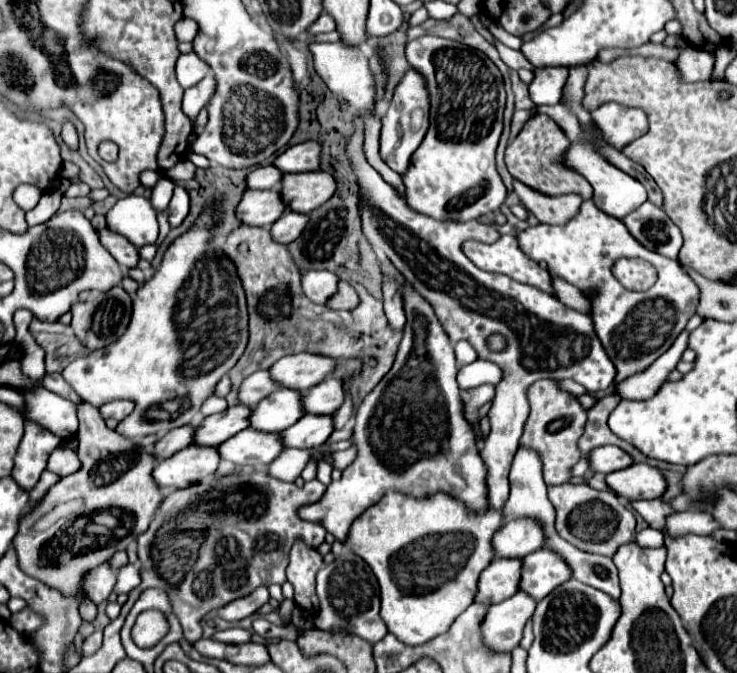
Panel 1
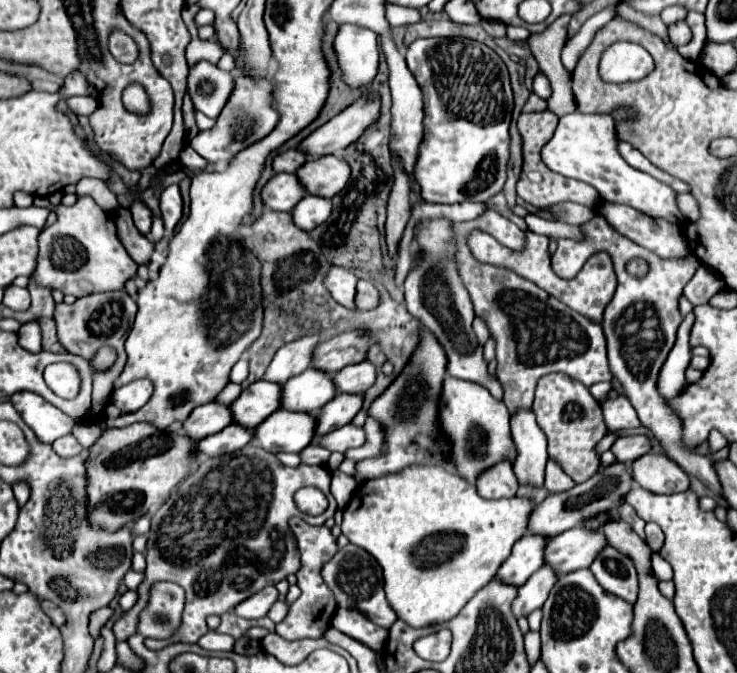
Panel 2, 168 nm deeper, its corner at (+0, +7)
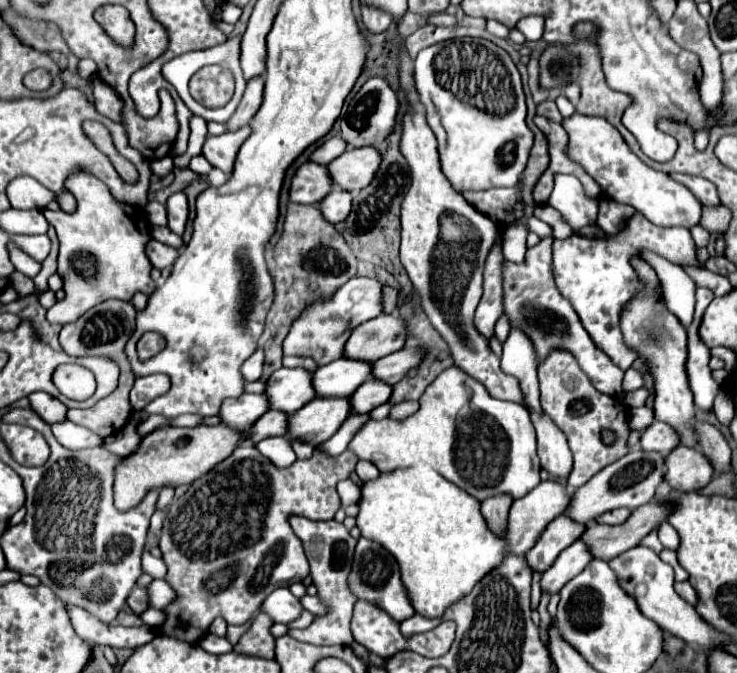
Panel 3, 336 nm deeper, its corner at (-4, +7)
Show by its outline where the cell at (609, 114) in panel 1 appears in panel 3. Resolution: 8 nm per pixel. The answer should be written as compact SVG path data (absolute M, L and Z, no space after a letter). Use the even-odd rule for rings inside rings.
M670 174L674 180L684 184L704 206L720 206L720 198L716 194L716 186L704 178L698 176L686 176L686 174Z

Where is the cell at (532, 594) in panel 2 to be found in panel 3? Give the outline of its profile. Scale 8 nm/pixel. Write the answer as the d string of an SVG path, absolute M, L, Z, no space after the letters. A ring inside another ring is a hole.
M576 540L572 546L568 546L558 558L556 562L542 574L542 588L548 590L550 594L560 592L560 588L574 578L576 574L580 574L590 562L594 560L594 554L590 552L590 548L586 546L586 542Z

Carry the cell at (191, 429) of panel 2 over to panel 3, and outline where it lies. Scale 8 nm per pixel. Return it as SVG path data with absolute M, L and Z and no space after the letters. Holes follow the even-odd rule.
M242 394L240 398L224 400L220 416L224 424L248 432L254 426L254 422L268 410L270 410L270 402L266 394Z

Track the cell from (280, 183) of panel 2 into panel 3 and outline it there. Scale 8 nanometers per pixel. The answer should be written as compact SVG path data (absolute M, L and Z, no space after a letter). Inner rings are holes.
M306 162L292 178L290 200L298 204L318 204L332 190L334 180L330 178L328 166Z

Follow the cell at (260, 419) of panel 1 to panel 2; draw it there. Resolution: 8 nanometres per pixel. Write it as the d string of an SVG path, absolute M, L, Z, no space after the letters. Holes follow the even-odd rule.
M308 368L282 384L280 408L316 414L334 396L336 390L330 380L330 374L320 372L316 368Z

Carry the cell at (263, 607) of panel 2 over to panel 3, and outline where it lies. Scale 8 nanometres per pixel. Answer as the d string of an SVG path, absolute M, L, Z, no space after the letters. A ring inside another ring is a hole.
M276 588L262 604L262 612L266 612L274 622L290 624L304 612L300 600L290 592L290 588Z

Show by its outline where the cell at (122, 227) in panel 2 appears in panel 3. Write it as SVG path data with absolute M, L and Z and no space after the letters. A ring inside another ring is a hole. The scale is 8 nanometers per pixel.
M152 240L148 244L146 254L148 254L150 262L154 264L154 268L158 268L158 270L164 270L164 268L172 266L176 262L176 258L178 258L178 250L176 248L166 246L166 244L158 242L158 240Z

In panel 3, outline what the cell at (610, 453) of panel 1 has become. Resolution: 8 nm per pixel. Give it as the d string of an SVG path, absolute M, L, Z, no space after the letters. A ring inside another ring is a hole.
M654 422L642 432L642 450L658 450L658 452L670 452L680 444L678 432L666 424L666 422Z

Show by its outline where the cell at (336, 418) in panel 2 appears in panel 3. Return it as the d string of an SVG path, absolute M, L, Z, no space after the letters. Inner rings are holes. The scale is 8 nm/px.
M370 378L350 396L352 410L356 414L368 414L376 406L388 402L390 396L392 396L392 386L390 384L382 382L380 378Z

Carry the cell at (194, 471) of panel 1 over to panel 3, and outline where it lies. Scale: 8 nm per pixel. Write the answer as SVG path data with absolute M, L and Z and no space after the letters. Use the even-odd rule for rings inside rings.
M268 410L254 424L250 434L246 434L246 438L250 438L252 442L260 442L270 436L286 436L286 418L290 418L290 416L282 414L282 410Z

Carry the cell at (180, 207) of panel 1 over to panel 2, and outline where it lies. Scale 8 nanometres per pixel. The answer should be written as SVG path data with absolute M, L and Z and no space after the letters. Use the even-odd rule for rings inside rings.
M172 184L172 186L162 190L160 210L162 210L162 220L164 220L166 230L172 232L182 218L182 196L180 196L178 184Z

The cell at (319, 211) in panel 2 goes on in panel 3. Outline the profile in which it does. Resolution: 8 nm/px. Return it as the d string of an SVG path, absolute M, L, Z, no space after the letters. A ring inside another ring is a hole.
M338 186L318 204L324 218L332 224L336 222L342 222L348 218L350 214L350 206L352 206L352 194L346 192L346 190L340 190Z

